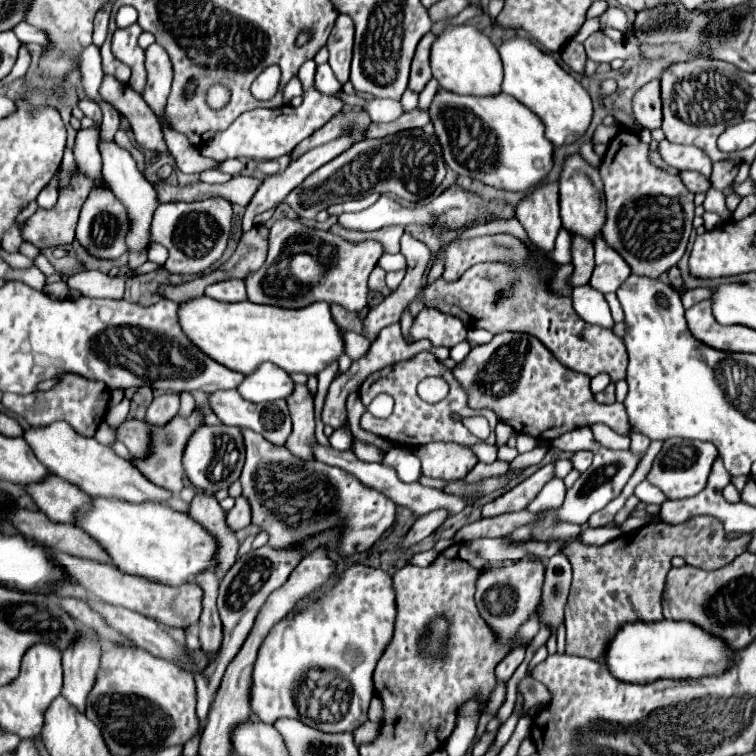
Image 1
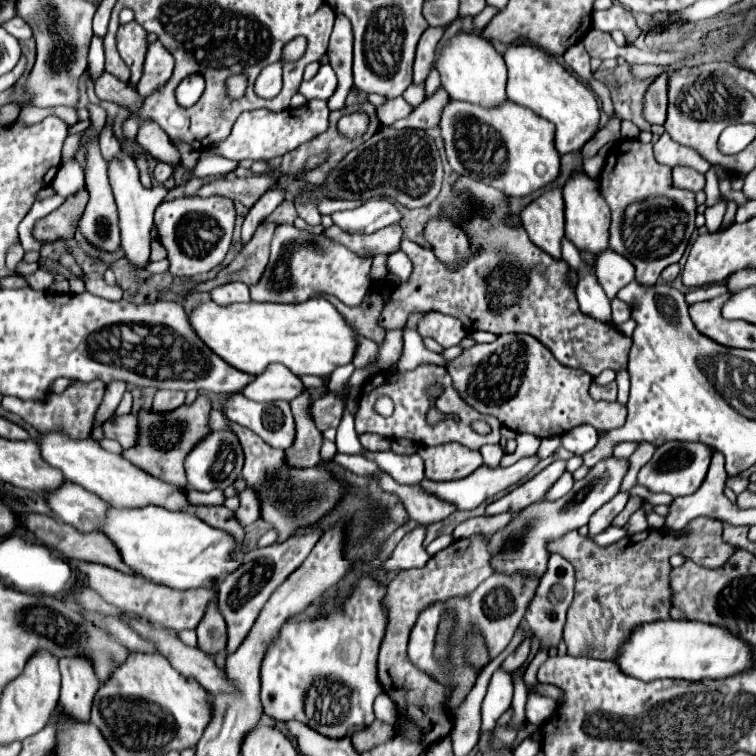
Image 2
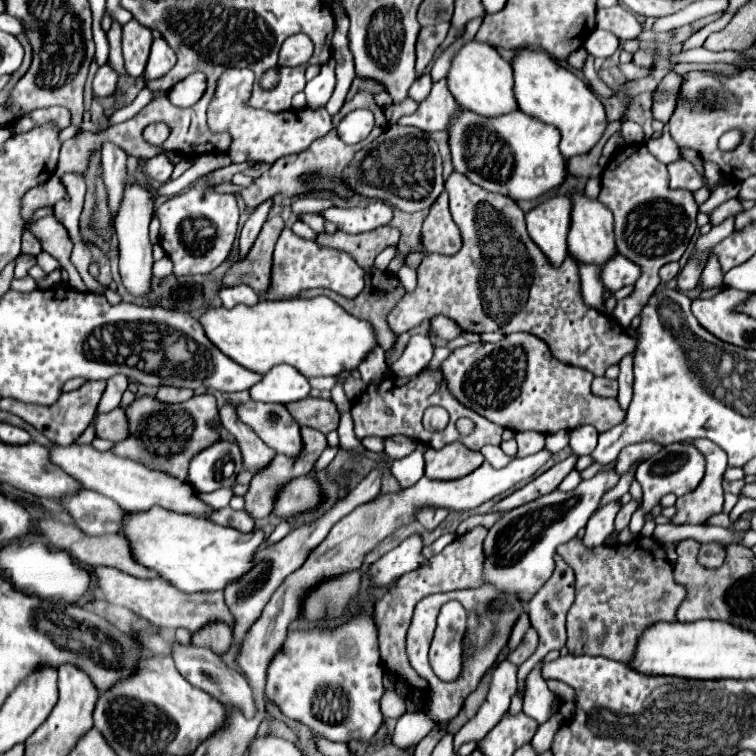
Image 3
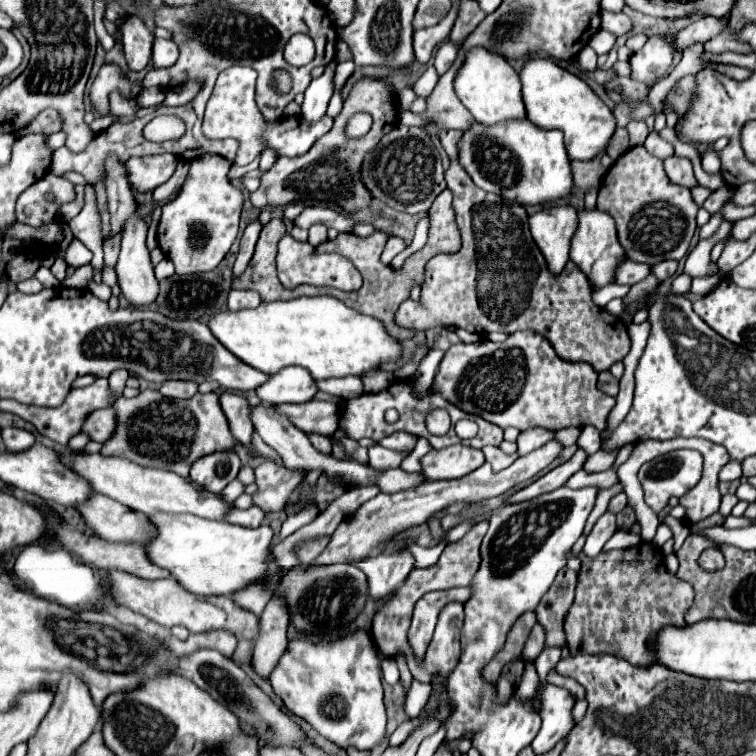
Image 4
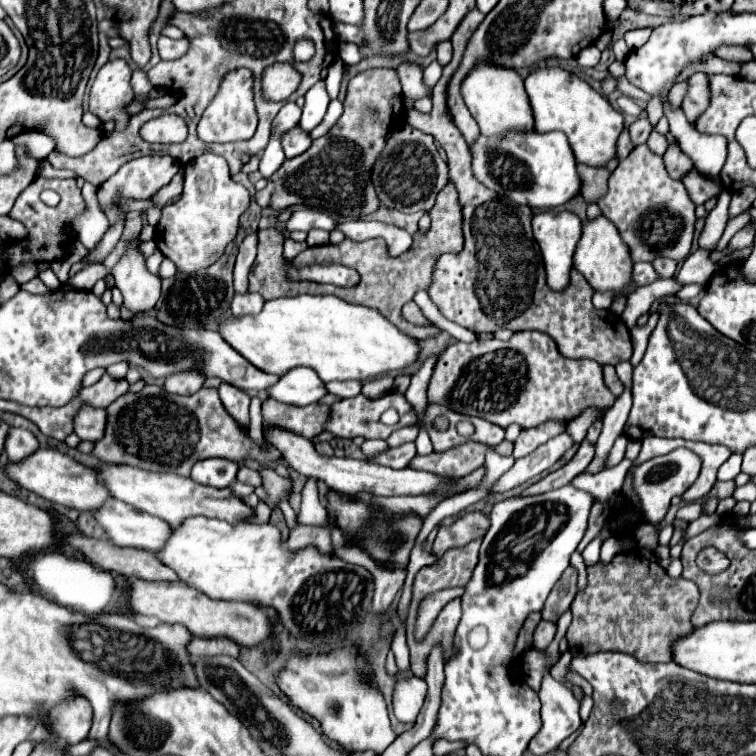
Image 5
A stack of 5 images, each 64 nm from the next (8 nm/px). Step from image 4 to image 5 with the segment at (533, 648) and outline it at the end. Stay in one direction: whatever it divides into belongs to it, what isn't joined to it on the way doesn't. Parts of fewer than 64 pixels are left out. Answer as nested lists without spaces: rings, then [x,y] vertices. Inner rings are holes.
[[[542,620],[538,624],[538,628],[536,628],[536,632],[534,632],[532,646],[538,648],[538,650],[542,650],[542,648],[546,648],[554,640],[554,636],[556,636],[556,624],[548,622],[548,620]]]

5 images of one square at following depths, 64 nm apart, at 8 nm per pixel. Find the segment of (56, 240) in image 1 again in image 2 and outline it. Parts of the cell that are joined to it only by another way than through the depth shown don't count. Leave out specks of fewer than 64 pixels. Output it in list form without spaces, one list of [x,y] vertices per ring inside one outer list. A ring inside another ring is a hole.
[[[82,190],[76,196],[66,198],[66,202],[48,214],[46,218],[38,220],[34,226],[34,238],[38,242],[54,242],[54,240],[68,240],[74,236],[76,224],[84,212],[84,206],[88,202],[88,192]]]

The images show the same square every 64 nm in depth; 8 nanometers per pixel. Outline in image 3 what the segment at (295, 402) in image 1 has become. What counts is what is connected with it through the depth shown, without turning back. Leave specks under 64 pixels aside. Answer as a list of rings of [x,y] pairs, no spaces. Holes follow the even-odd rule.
[[[302,428],[302,440],[304,440],[304,452],[296,458],[286,458],[284,455],[276,454],[274,460],[270,460],[270,464],[264,466],[264,470],[258,470],[250,482],[250,490],[244,496],[246,498],[246,512],[250,512],[256,520],[262,520],[266,516],[270,516],[274,512],[276,500],[278,500],[278,492],[292,480],[302,478],[311,472],[312,467],[328,446],[326,436],[322,432],[316,432],[312,428]]]

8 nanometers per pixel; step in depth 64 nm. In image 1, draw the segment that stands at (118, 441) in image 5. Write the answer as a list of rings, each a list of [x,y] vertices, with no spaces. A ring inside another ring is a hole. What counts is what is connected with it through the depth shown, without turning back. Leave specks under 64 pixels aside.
[[[194,408],[194,412],[188,418],[178,414],[168,424],[164,424],[164,428],[152,428],[152,424],[148,424],[148,428],[150,428],[148,454],[144,458],[134,458],[132,460],[134,466],[156,486],[162,486],[174,494],[180,494],[180,490],[184,488],[184,482],[182,482],[182,478],[184,478],[184,468],[182,468],[184,444],[188,444],[188,436],[192,436],[192,432],[196,432],[196,428],[200,428],[200,424],[204,424],[204,414],[200,408]]]

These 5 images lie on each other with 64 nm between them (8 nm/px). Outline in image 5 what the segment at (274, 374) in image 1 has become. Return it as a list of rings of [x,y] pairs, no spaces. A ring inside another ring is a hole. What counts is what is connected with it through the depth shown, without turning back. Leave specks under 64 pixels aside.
[[[292,368],[268,388],[268,396],[294,406],[308,406],[320,402],[328,394],[326,384],[312,372],[312,368]]]

